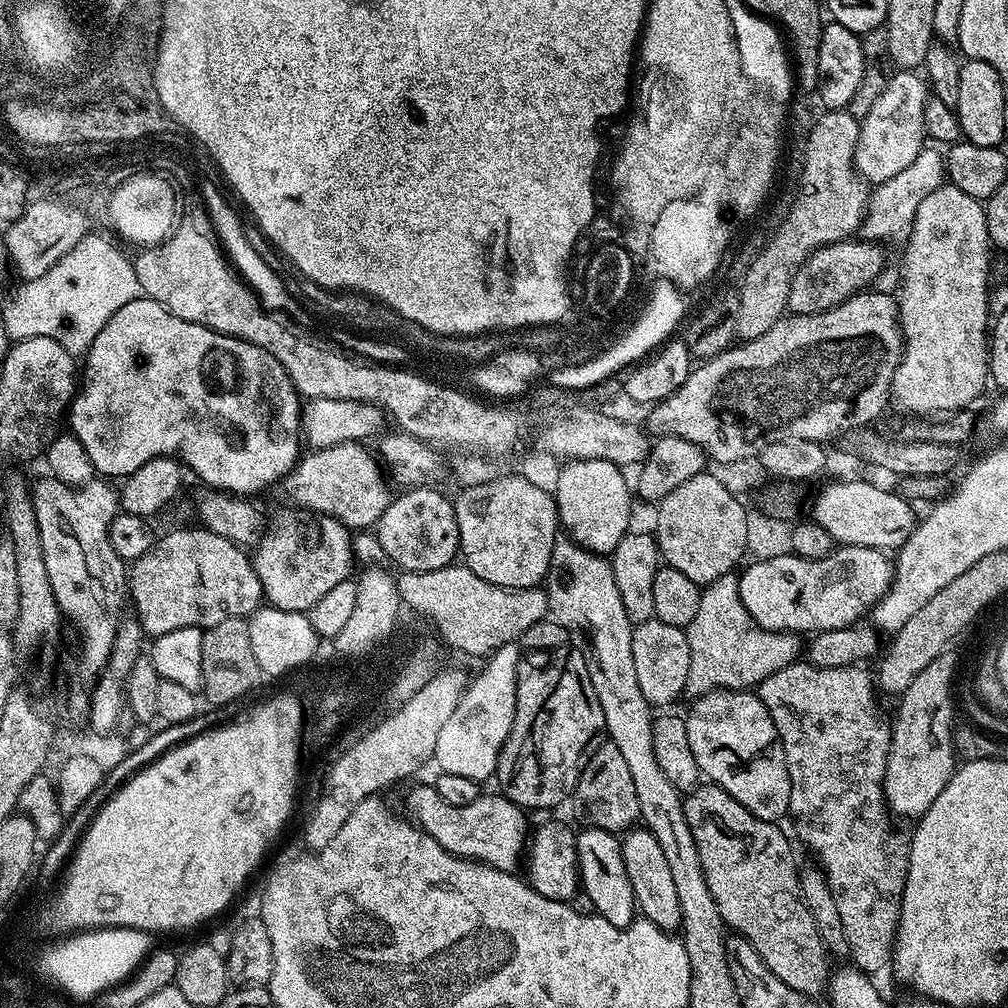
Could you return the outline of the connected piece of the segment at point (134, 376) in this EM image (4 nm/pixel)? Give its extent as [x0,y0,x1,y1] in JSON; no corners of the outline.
[66,298,302,498]

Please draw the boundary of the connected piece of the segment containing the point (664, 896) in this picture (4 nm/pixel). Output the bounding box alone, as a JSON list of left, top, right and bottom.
[620,826,682,932]

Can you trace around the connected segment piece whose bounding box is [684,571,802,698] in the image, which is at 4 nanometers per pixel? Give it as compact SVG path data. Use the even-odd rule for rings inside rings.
M735 571L727 572L722 578L703 585L698 614L694 614L694 622L688 624L686 631L690 646L690 670L684 692L692 698L704 696L716 688L755 689L763 680L770 678L770 674L797 663L802 656L802 640L797 633L771 632L750 618L746 606L742 606L740 577Z

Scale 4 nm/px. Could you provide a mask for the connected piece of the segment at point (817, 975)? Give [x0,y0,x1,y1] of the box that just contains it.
[683,782,830,997]

